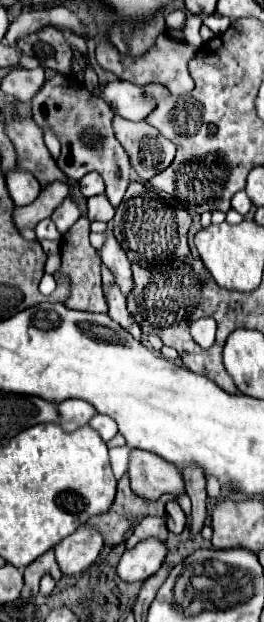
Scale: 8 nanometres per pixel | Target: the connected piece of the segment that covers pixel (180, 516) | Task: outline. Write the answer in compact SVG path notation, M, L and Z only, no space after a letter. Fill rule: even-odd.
M177 500L167 504L167 516L165 516L165 520L167 520L167 528L173 534L181 534L183 532L185 524L187 524L187 518L185 518L185 512L181 510L181 506L177 504Z

